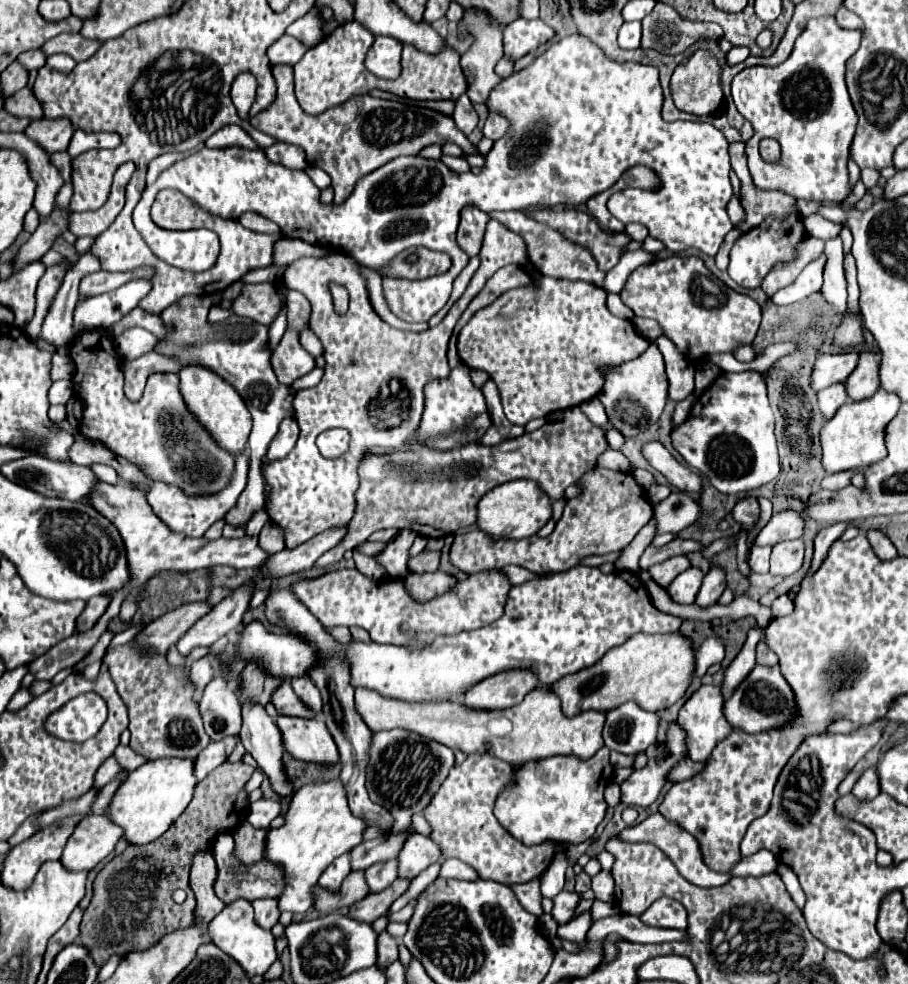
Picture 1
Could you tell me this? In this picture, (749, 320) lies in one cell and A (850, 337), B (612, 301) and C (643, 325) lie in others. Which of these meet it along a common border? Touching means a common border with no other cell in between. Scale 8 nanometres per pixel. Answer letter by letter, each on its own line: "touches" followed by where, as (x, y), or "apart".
A: apart
B: touches (627, 305)
C: touches (652, 319)

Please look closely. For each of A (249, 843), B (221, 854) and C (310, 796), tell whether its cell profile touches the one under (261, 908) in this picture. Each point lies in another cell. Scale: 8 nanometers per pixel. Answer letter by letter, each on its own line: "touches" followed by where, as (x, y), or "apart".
A: apart
B: touches (265, 897)
C: touches (278, 906)

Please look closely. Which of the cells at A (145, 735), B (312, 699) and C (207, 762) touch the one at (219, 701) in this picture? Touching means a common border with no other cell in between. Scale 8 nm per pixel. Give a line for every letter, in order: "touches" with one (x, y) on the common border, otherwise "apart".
A: touches (202, 720)
B: apart
C: touches (224, 737)

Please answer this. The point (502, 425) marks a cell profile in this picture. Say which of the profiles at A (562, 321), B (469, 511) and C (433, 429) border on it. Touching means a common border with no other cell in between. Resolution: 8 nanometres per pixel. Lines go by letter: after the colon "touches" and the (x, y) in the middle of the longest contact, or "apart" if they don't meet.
A: touches (502, 406)
B: touches (501, 441)
C: touches (484, 399)

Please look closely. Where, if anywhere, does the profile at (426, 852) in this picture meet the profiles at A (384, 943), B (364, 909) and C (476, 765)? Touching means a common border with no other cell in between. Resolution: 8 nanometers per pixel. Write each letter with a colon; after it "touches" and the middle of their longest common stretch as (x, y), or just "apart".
A: apart
B: touches (404, 878)
C: touches (438, 845)

